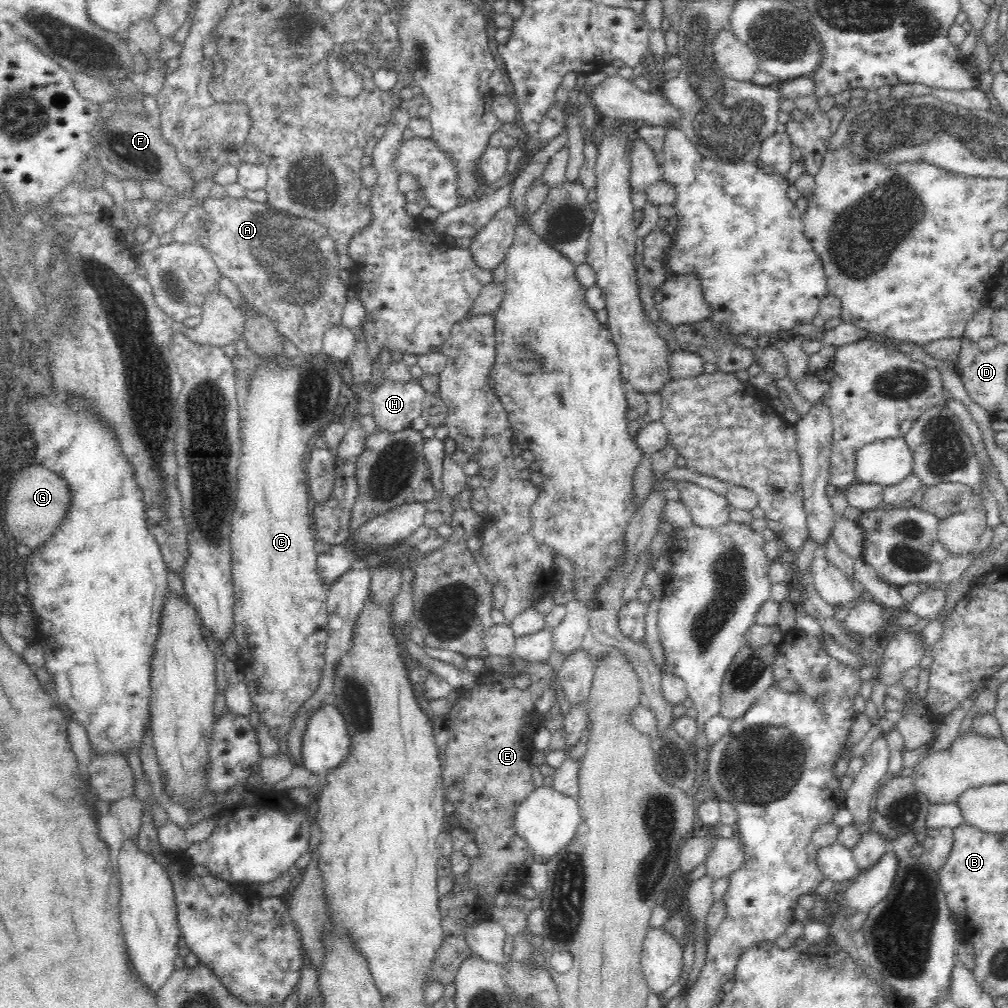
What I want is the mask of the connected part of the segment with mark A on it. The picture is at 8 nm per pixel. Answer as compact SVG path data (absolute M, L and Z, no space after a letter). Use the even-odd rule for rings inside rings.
M229 195L220 196L220 198L208 197L204 201L204 208L191 208L190 213L184 213L182 221L178 221L174 224L171 233L174 240L178 244L198 243L204 245L206 250L210 252L213 260L216 263L217 268L222 276L229 278L242 295L242 298L246 298L247 302L251 305L251 308L255 310L262 310L268 317L271 318L272 323L275 325L276 331L282 336L290 340L299 350L299 354L302 357L312 356L313 354L322 352L324 332L336 324L340 324L343 316L344 308L347 304L347 284L339 276L339 256L338 249L334 239L330 237L326 227L323 227L320 223L310 221L304 218L298 218L292 216L286 212L276 210L272 205L262 202L254 202L247 197L234 198ZM200 221L208 221L210 228L208 232L201 232L197 226Z

